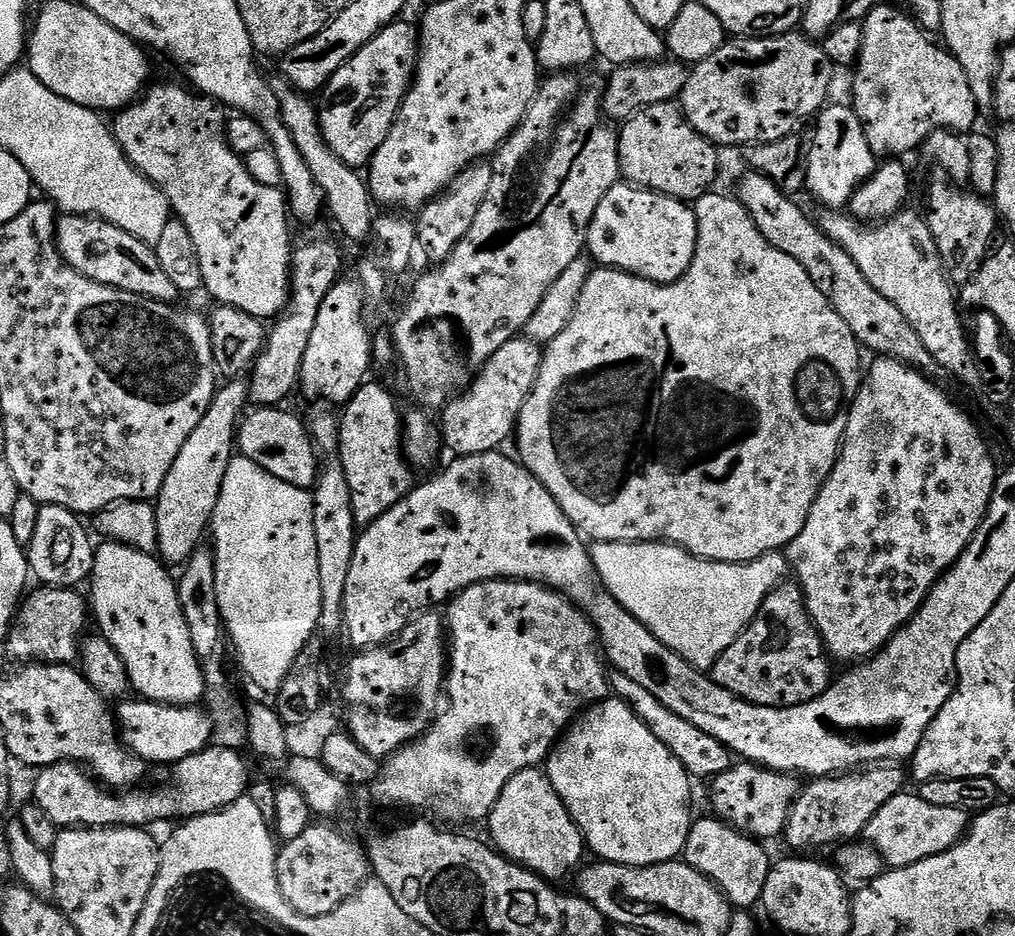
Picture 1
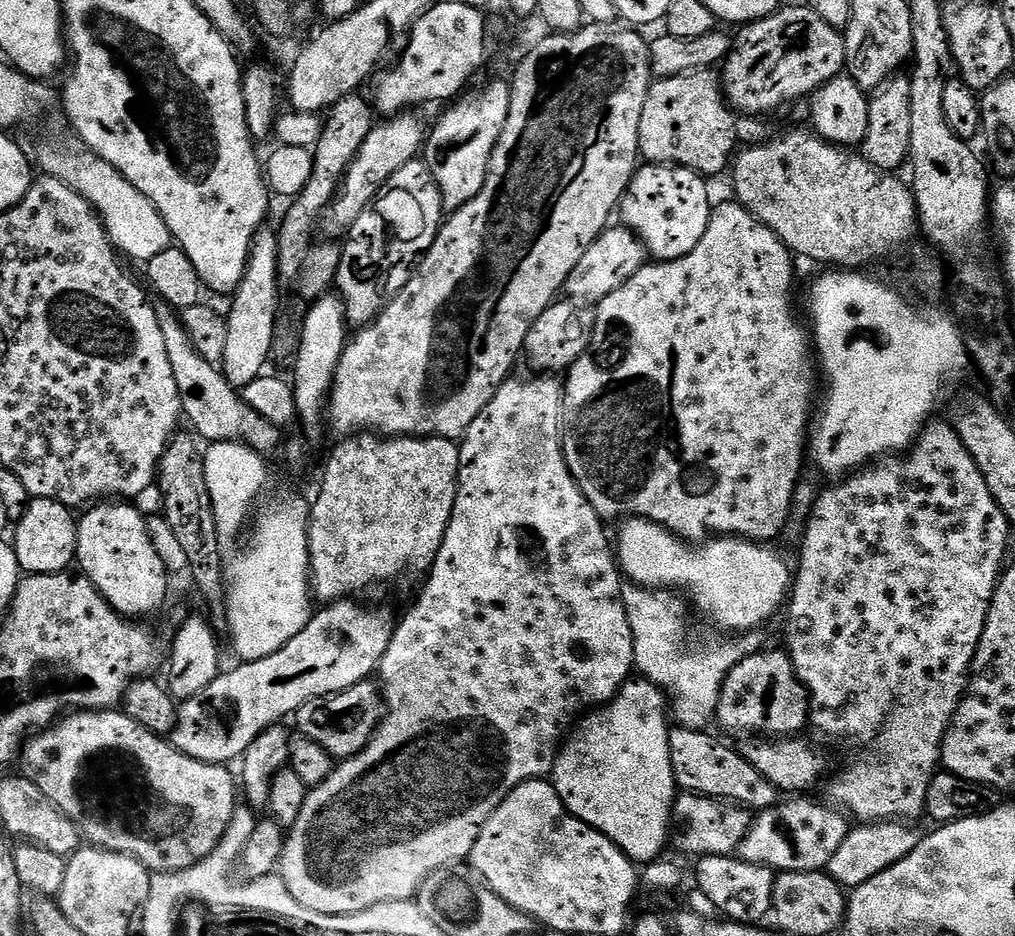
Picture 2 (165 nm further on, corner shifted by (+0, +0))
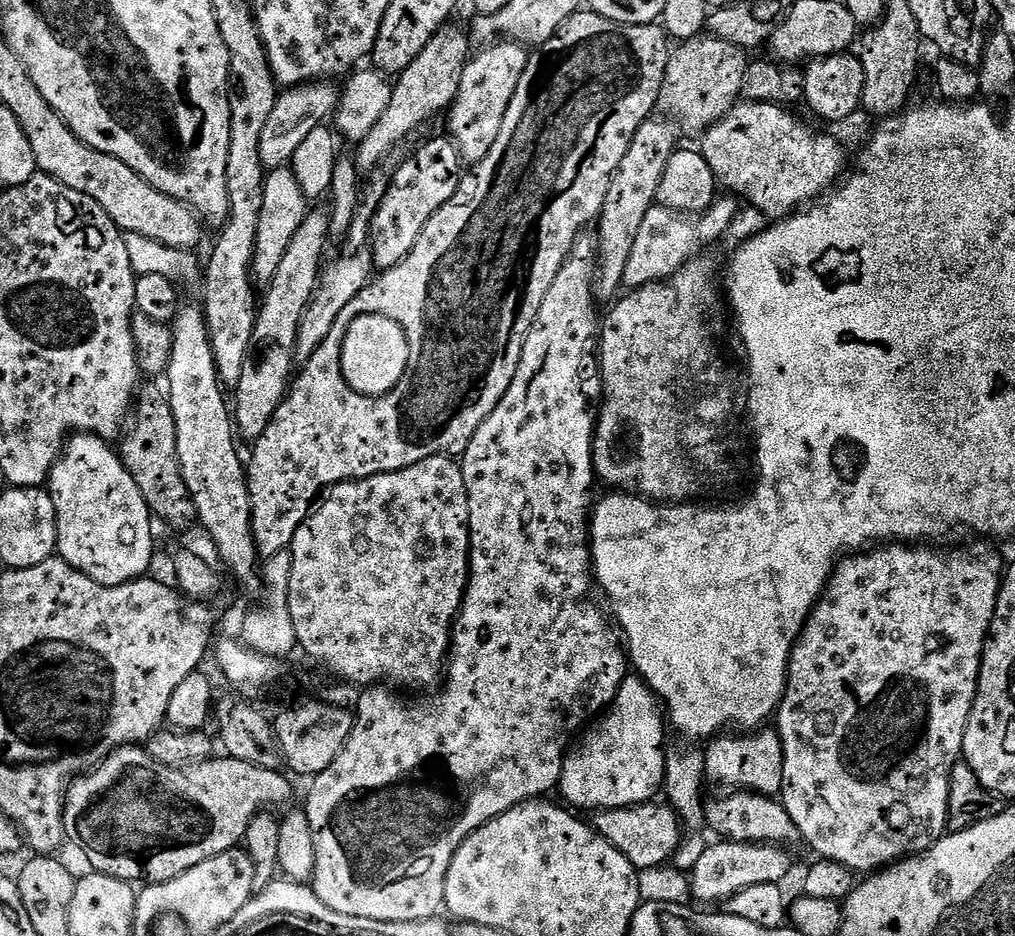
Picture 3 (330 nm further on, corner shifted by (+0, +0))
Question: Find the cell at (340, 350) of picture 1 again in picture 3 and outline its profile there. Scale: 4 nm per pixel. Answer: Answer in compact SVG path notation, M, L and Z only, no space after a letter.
M447 135L428 140L393 176L390 176L388 192L372 216L372 262L377 269L395 267L414 250L418 234L430 222L430 218L460 188L462 161L455 140Z

